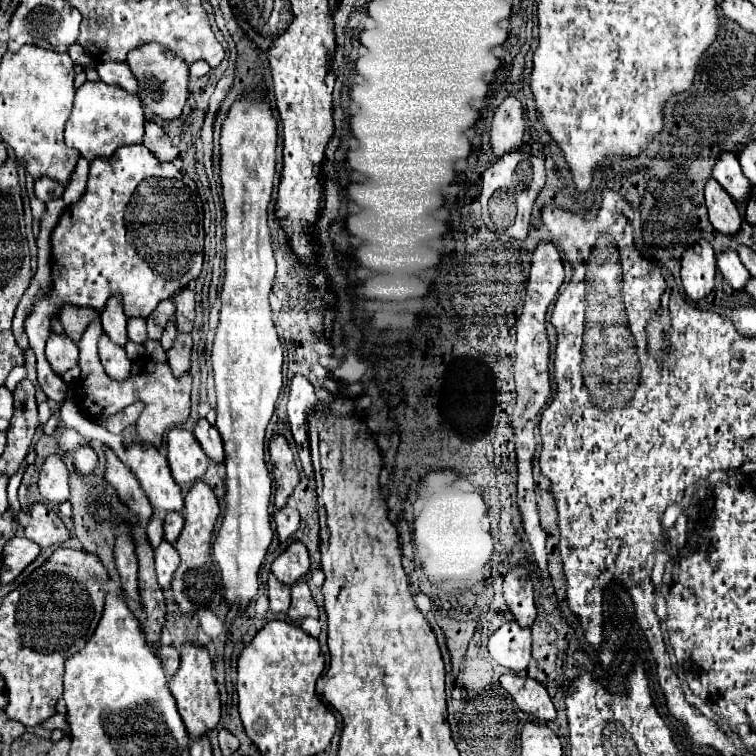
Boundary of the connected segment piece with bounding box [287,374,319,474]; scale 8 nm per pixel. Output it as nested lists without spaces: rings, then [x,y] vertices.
[[[301,374],[293,376],[289,386],[289,402],[287,402],[287,414],[289,414],[289,426],[295,440],[295,446],[299,450],[299,458],[303,464],[303,470],[309,474],[313,472],[311,454],[309,454],[309,438],[307,438],[307,412],[311,406],[317,406],[317,394],[315,386]]]

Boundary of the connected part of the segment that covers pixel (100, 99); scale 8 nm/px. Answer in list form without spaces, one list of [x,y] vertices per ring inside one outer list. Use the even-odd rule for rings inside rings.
[[[101,80],[85,82],[73,102],[73,114],[65,126],[65,142],[71,148],[77,148],[87,160],[109,158],[119,146],[139,144],[143,140],[143,106],[139,96],[129,94],[121,86],[109,86]]]

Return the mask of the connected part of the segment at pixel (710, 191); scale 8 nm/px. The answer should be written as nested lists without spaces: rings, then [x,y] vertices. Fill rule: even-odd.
[[[713,178],[705,186],[705,202],[713,228],[725,236],[735,236],[741,230],[743,218],[729,194]]]

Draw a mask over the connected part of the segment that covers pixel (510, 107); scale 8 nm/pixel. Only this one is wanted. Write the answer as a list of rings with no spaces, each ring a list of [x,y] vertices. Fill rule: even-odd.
[[[515,96],[505,98],[493,114],[493,124],[489,132],[489,144],[497,158],[501,158],[507,152],[519,150],[523,144],[523,108],[521,102]]]

